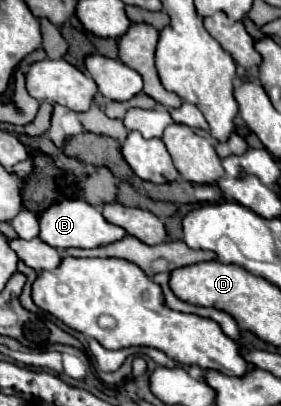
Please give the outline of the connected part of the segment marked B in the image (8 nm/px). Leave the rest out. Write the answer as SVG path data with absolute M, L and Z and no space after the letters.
M62 198L62 202L50 204L42 214L40 214L40 240L54 248L96 248L104 246L116 240L122 240L126 236L126 230L120 226L114 226L104 220L104 216L98 212L98 208L90 206L82 198Z

